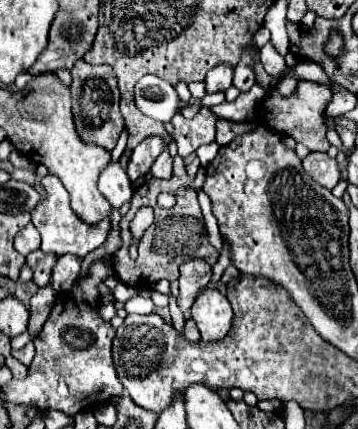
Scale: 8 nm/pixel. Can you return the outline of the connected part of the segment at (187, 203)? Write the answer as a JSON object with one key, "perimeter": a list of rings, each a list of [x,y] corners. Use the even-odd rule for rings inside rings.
{"perimeter":[[[180,155],[174,157],[174,173],[170,179],[156,179],[152,177],[150,181],[142,183],[132,199],[132,205],[128,209],[128,213],[122,217],[120,221],[120,229],[122,229],[122,247],[114,253],[114,269],[116,269],[116,277],[136,289],[148,289],[152,287],[156,281],[160,279],[168,279],[168,281],[176,281],[178,279],[178,267],[188,261],[188,259],[204,259],[210,265],[214,265],[218,261],[218,251],[210,245],[208,241],[208,233],[206,233],[206,225],[204,225],[204,217],[196,199],[196,191],[190,187],[192,179],[186,175],[184,169],[184,161]],[[162,193],[174,193],[176,195],[176,203],[170,209],[162,209],[156,203],[156,197]],[[150,205],[154,209],[154,223],[144,231],[140,243],[138,243],[138,257],[136,261],[130,259],[128,247],[132,245],[132,233],[130,233],[130,221],[134,219],[136,211],[140,207]]]}

